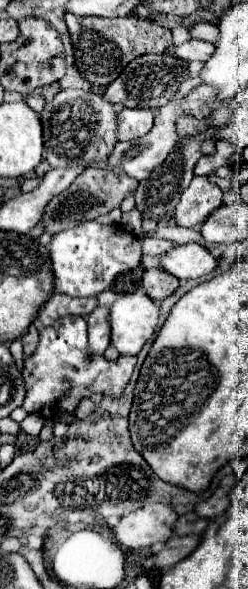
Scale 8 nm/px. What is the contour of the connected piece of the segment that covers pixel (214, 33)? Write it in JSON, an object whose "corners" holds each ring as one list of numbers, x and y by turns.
{"corners":[[217,22,198,23,189,28,192,38,201,39,211,43,215,43,219,37,219,28]]}

